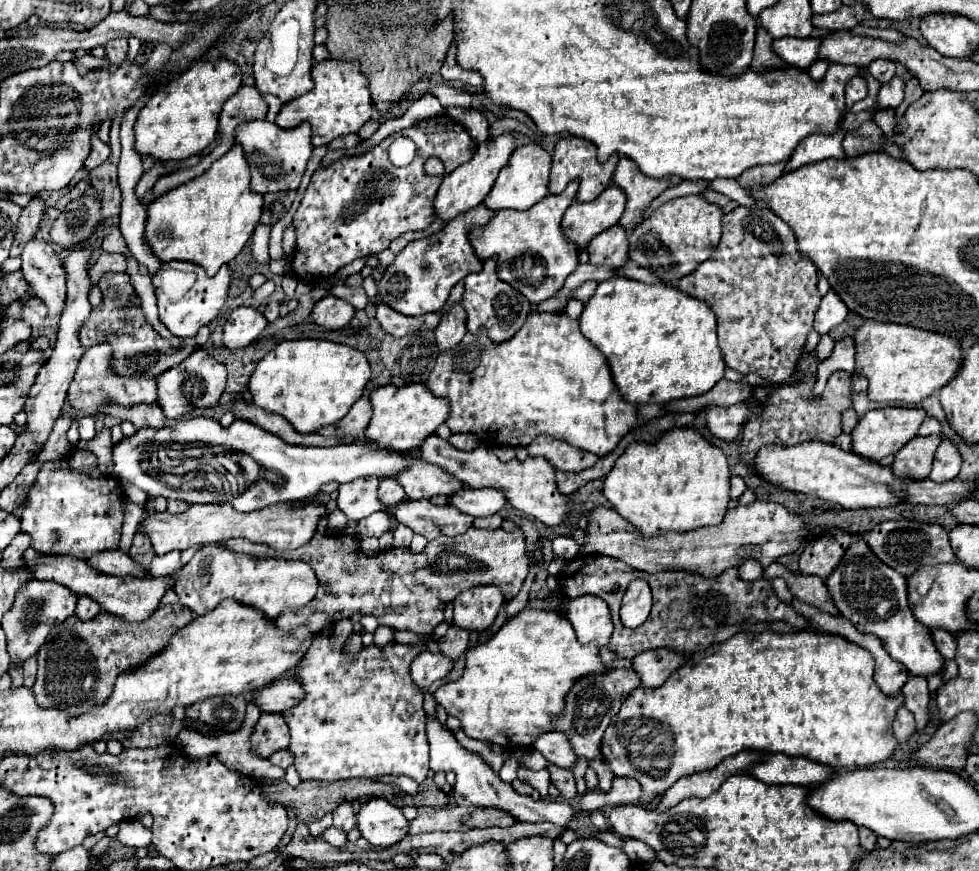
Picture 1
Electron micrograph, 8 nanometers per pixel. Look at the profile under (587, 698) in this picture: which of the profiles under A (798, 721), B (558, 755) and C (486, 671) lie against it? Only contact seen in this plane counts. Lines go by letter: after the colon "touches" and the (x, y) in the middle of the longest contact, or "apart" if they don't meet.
A: touches (613, 717)
B: touches (568, 740)
C: touches (571, 690)

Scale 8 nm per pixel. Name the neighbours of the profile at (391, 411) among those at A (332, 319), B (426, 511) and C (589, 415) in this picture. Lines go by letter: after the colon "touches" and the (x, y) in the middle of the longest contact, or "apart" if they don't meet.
A: apart
B: apart
C: touches (439, 397)

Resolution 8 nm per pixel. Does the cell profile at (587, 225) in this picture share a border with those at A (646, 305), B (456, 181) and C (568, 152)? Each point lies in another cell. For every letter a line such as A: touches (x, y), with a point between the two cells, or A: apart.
A: apart
B: apart
C: touches (596, 197)

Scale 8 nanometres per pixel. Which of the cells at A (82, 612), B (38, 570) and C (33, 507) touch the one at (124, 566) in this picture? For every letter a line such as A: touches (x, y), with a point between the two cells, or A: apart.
A: apart
B: touches (114, 575)
C: touches (100, 551)

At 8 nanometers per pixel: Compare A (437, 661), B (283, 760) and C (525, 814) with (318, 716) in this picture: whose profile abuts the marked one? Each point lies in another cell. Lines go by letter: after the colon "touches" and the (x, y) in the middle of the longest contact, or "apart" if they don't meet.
A: touches (410, 672)
B: touches (293, 755)
C: touches (427, 741)

